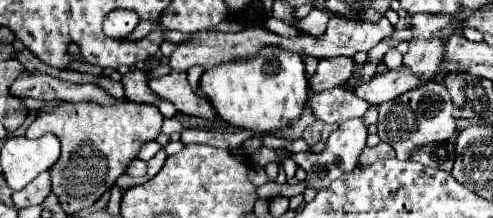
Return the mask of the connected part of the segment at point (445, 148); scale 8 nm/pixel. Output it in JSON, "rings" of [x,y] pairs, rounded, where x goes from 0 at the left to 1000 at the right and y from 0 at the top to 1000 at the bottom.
{"rings":[[[923,633],[890,651],[890,661],[870,661],[870,670],[850,679],[834,716],[834,734],[854,743],[854,752],[874,761],[874,771],[895,771],[903,789],[915,789],[919,734],[923,734]]]}

